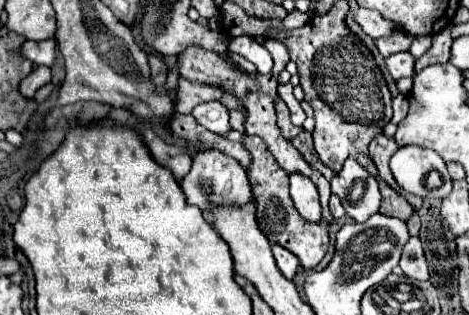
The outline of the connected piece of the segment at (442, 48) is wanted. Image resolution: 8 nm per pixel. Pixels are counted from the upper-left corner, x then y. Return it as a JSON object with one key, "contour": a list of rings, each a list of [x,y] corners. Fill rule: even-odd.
{"contour":[[[450,25],[444,31],[440,31],[438,35],[432,35],[432,39],[434,39],[432,47],[420,59],[416,59],[416,65],[414,65],[416,73],[434,63],[448,63],[448,59],[450,59],[450,45],[452,45]]]}

